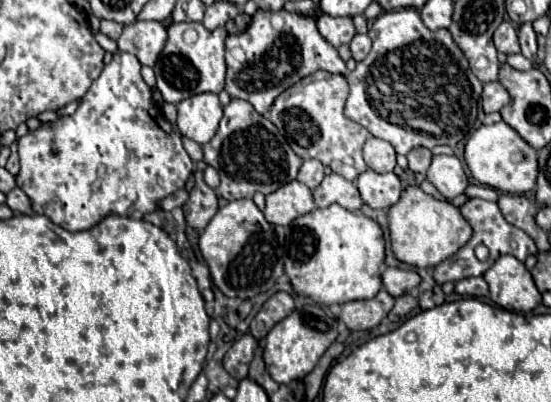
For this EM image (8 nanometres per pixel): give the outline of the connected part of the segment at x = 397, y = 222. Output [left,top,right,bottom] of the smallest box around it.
[387,185,471,267]

